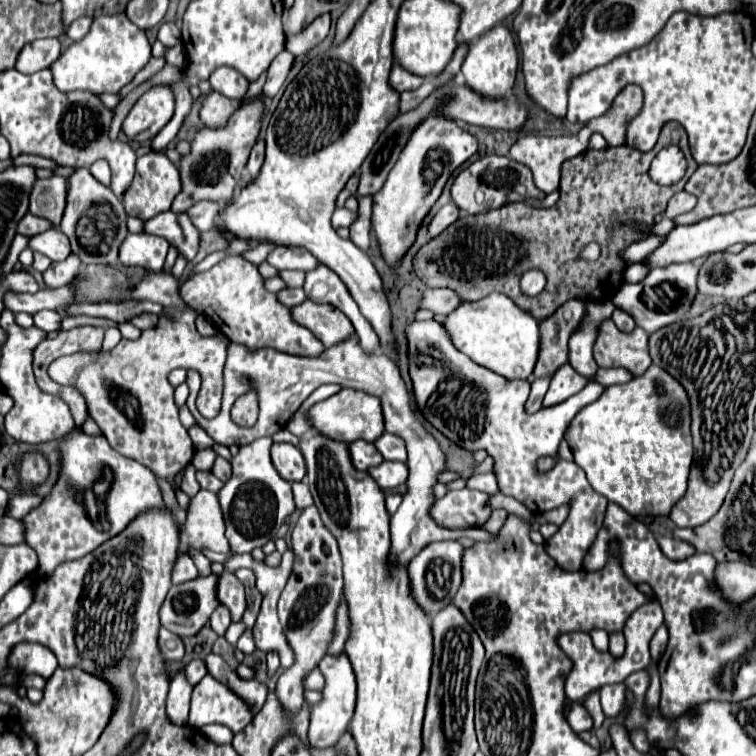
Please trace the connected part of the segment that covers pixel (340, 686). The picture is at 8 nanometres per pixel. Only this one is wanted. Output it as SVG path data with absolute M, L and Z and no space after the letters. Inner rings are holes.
M346 654L324 656L320 662L320 670L326 678L326 686L322 688L322 700L310 706L308 742L312 748L330 748L342 738L342 734L348 732L348 724L352 720L354 706L356 706L356 678Z

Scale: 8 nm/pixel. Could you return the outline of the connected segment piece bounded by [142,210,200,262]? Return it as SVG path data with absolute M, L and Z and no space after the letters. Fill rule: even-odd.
M162 212L150 220L144 222L146 234L156 234L164 236L170 246L178 250L188 262L196 256L198 244L200 244L200 232L192 226L190 218L186 214L176 214L176 212Z

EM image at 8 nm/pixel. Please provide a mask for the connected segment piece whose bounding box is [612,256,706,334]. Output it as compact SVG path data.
M698 258L690 264L676 264L668 266L668 270L652 270L648 276L636 284L622 284L622 288L614 294L612 302L616 308L632 314L636 326L644 328L648 334L660 330L660 326L668 326L682 318L682 314L692 306L692 300L698 292L696 288L696 274L702 266L704 258Z

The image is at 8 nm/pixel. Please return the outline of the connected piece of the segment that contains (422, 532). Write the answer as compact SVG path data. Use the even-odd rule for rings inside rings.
M350 336L336 346L328 348L322 352L318 358L304 358L304 356L292 356L276 350L256 350L248 352L246 346L242 344L228 344L228 358L226 358L226 368L224 368L224 398L222 398L222 410L216 418L208 420L196 410L196 396L200 390L200 374L194 370L188 370L186 374L186 384L190 388L188 396L188 408L192 416L196 418L198 426L202 426L218 444L224 446L244 446L256 438L262 436L272 436L274 432L282 430L288 422L288 418L302 406L302 402L322 384L340 384L342 388L354 388L362 390L366 394L372 394L380 398L382 410L384 410L384 422L386 422L386 432L400 436L406 442L408 450L408 466L404 462L382 462L380 466L368 468L368 474L378 482L380 488L394 488L406 482L408 478L408 492L398 508L398 512L390 518L390 530L392 530L392 546L388 554L388 564L394 566L408 566L410 560L430 542L436 540L458 540L466 536L466 530L444 530L428 518L428 506L432 506L432 486L436 484L436 478L440 472L444 472L444 454L438 450L438 442L424 430L424 426L416 420L412 408L410 408L410 394L398 374L398 366L394 360L390 360L386 354L374 354L374 352L364 352L360 346L358 336ZM256 386L256 392L260 394L260 416L258 422L252 428L242 428L230 418L230 408L234 400L244 394L244 390L250 390Z

